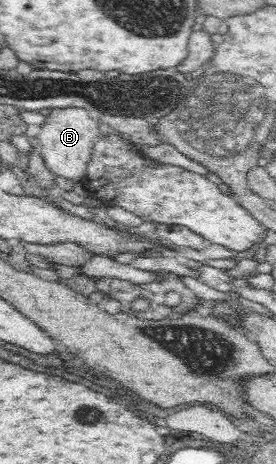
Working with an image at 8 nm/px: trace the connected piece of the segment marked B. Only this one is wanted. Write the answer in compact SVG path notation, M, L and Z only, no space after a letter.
M79 107L55 108L46 116L38 133L39 150L45 167L56 175L76 184L85 182L86 169L93 151L93 145L101 136L98 130L99 120L92 119L87 110Z

